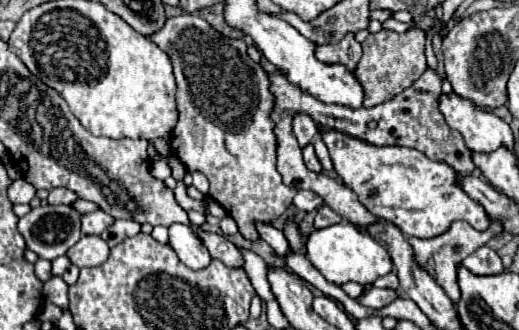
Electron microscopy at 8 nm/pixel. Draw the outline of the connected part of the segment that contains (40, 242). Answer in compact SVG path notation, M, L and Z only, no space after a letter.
M40 205L20 217L18 231L30 251L52 261L80 239L80 213L70 205Z

